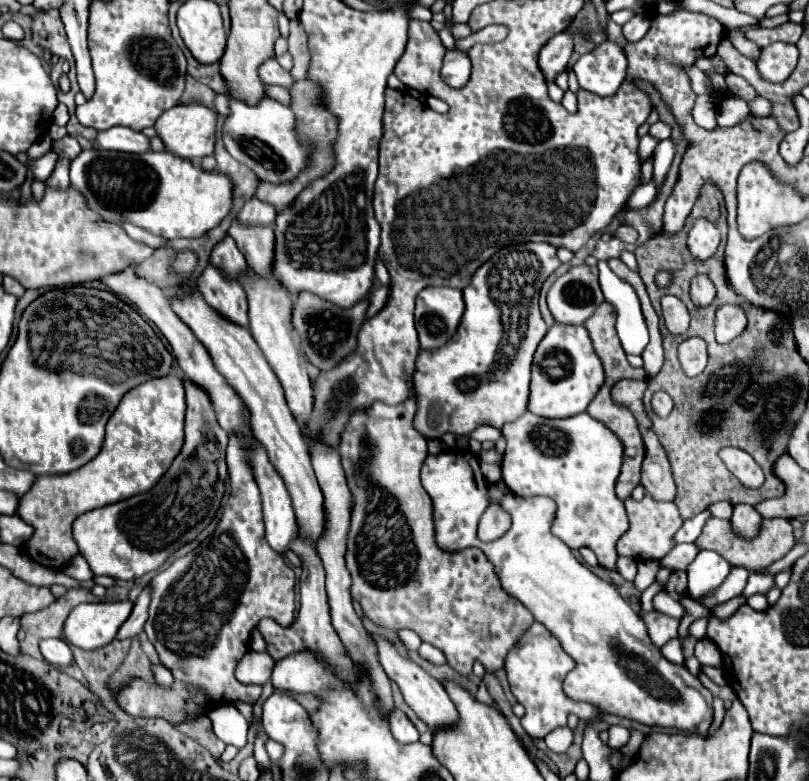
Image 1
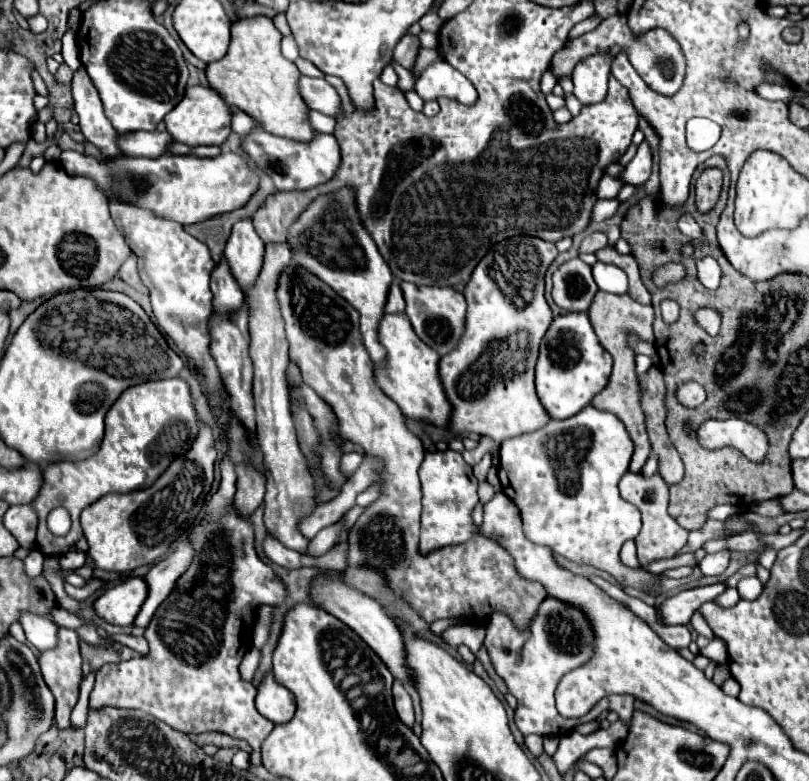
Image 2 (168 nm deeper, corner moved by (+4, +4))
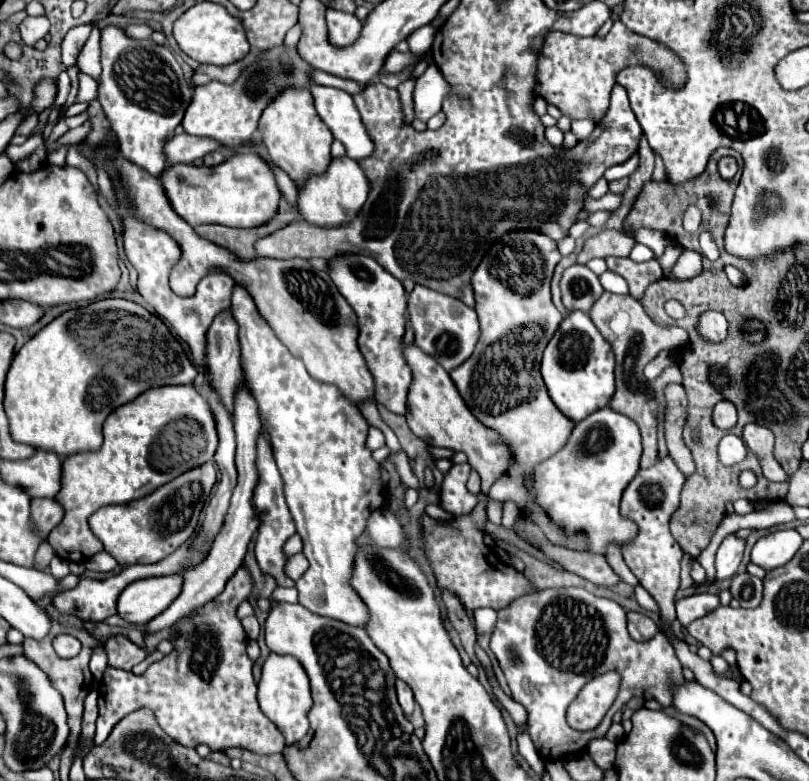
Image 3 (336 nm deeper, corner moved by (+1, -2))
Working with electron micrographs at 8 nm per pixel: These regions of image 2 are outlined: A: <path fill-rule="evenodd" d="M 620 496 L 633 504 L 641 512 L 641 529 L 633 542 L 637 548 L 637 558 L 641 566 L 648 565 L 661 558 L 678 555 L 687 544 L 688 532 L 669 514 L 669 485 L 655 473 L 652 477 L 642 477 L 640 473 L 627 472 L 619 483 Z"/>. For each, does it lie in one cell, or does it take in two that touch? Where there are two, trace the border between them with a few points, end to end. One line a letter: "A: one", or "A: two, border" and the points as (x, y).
A: one

